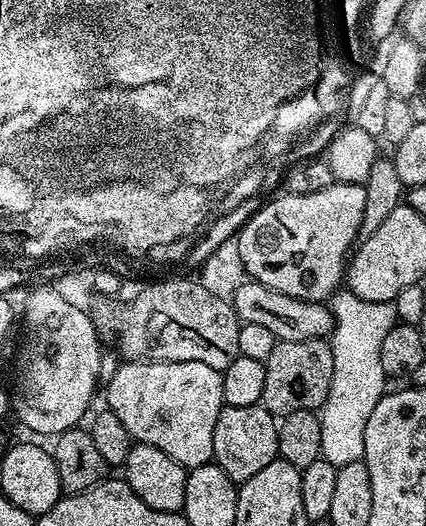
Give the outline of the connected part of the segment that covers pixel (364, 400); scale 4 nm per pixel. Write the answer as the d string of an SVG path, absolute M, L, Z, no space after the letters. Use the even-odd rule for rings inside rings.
M348 290L334 291L331 297L333 373L331 390L319 415L323 426L321 459L331 462L337 469L347 466L347 462L365 459L363 433L367 431L371 410L375 410L379 398L387 391L387 377L383 362L379 362L379 350L383 338L387 338L387 330L399 322L397 306L393 302L363 302L363 298Z

